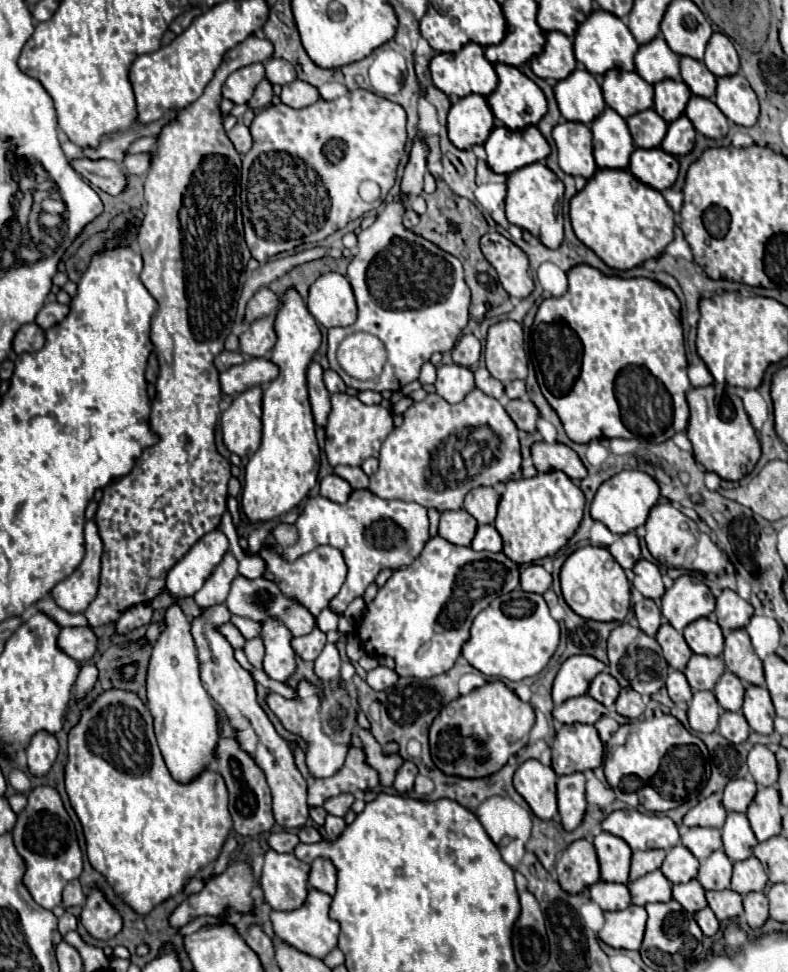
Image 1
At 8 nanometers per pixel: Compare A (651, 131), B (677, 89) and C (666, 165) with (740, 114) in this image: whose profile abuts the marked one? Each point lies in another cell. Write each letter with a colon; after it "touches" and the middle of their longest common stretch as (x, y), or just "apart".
A: apart
B: apart
C: apart

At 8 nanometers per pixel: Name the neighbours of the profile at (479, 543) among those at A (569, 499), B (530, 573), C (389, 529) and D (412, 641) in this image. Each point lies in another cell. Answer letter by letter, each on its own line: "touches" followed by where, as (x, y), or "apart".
A: touches (500, 536)
B: apart
C: apart
D: touches (484, 550)

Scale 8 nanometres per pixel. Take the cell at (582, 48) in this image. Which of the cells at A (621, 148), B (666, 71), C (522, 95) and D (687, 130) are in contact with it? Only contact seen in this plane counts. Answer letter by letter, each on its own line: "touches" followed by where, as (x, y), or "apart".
A: apart
B: touches (634, 58)
C: apart
D: apart

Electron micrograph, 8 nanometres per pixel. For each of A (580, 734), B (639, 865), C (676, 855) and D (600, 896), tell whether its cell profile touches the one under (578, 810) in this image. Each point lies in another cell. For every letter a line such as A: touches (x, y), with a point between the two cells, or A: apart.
A: touches (570, 773)
B: apart
C: apart
D: apart

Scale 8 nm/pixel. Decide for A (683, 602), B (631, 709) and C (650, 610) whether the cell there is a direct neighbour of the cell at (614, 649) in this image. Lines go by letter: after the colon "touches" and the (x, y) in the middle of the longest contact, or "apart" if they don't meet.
A: apart
B: touches (632, 688)
C: touches (643, 630)

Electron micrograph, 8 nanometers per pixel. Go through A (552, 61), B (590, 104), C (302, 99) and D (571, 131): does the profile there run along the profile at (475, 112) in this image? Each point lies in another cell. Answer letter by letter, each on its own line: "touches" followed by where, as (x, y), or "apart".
A: apart
B: apart
C: apart
D: apart

